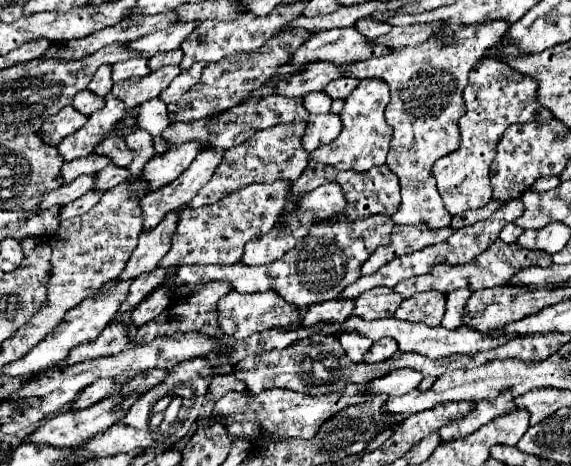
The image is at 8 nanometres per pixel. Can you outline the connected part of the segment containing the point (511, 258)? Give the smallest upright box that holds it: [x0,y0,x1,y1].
[394,240,552,300]

